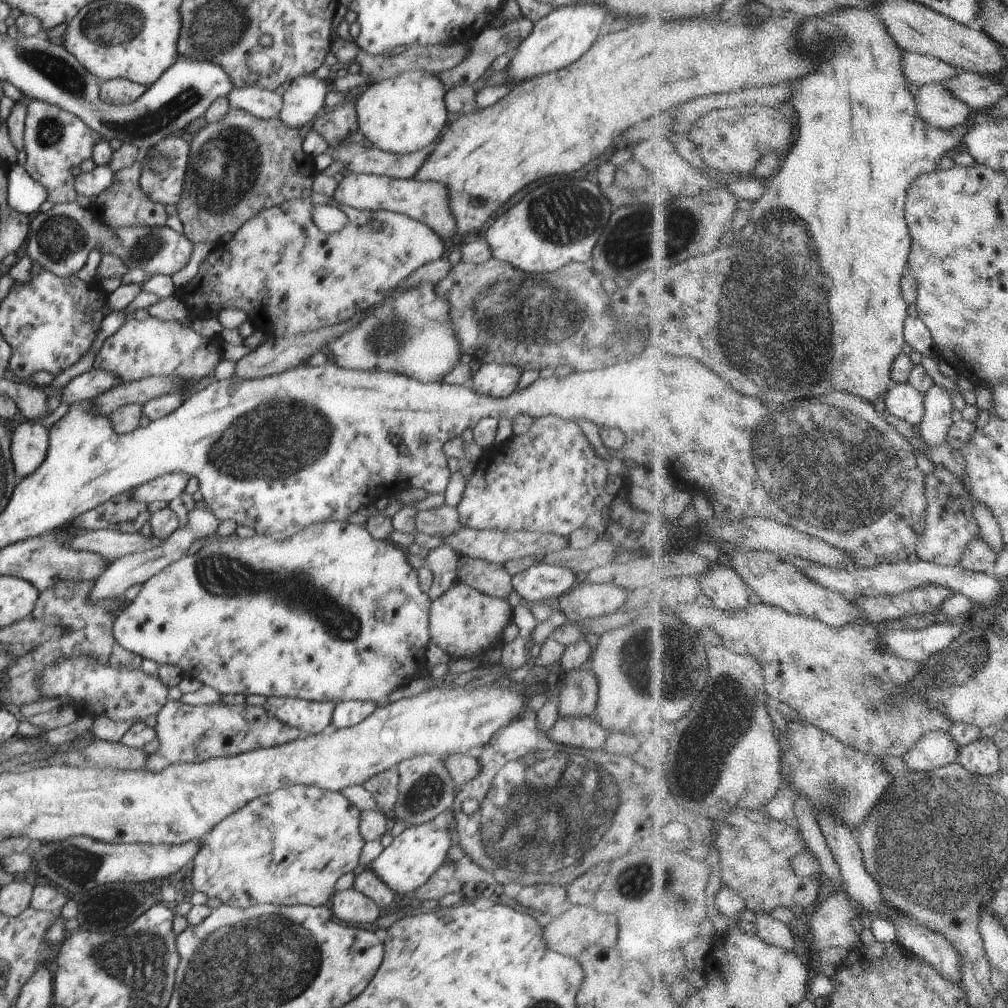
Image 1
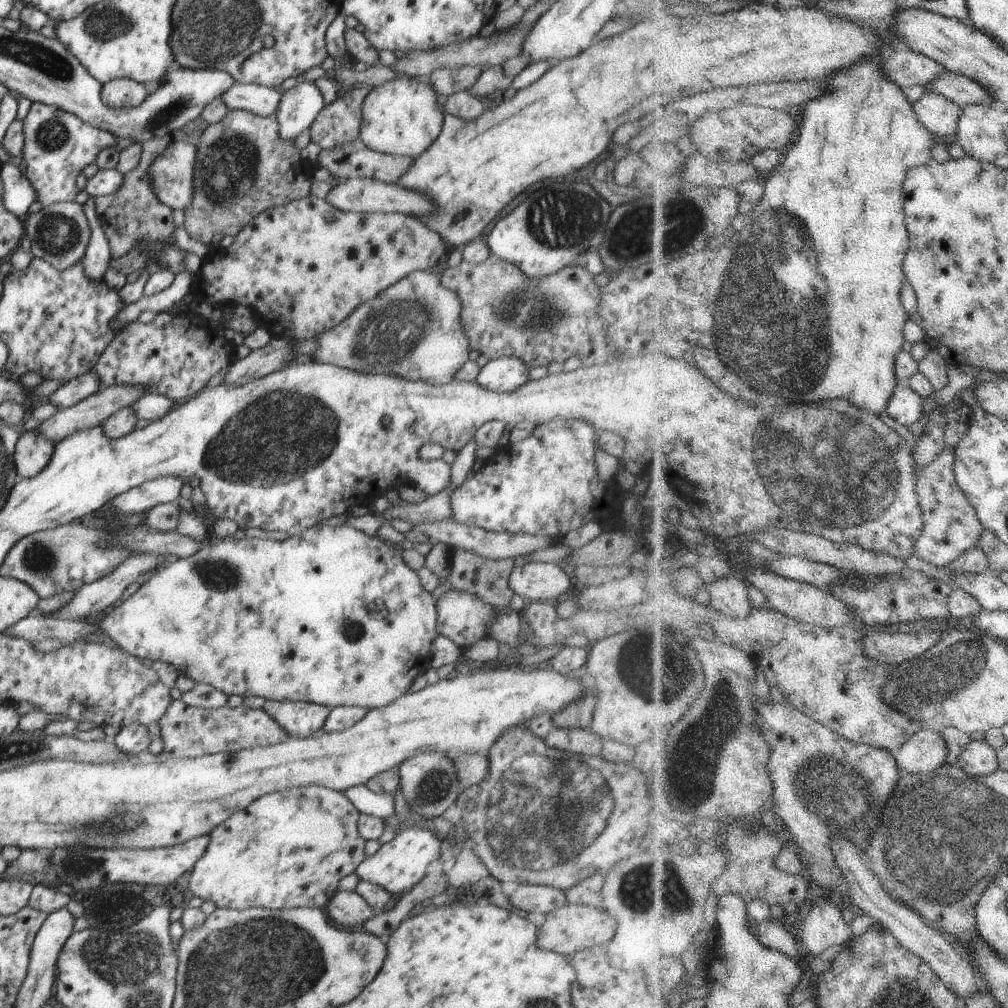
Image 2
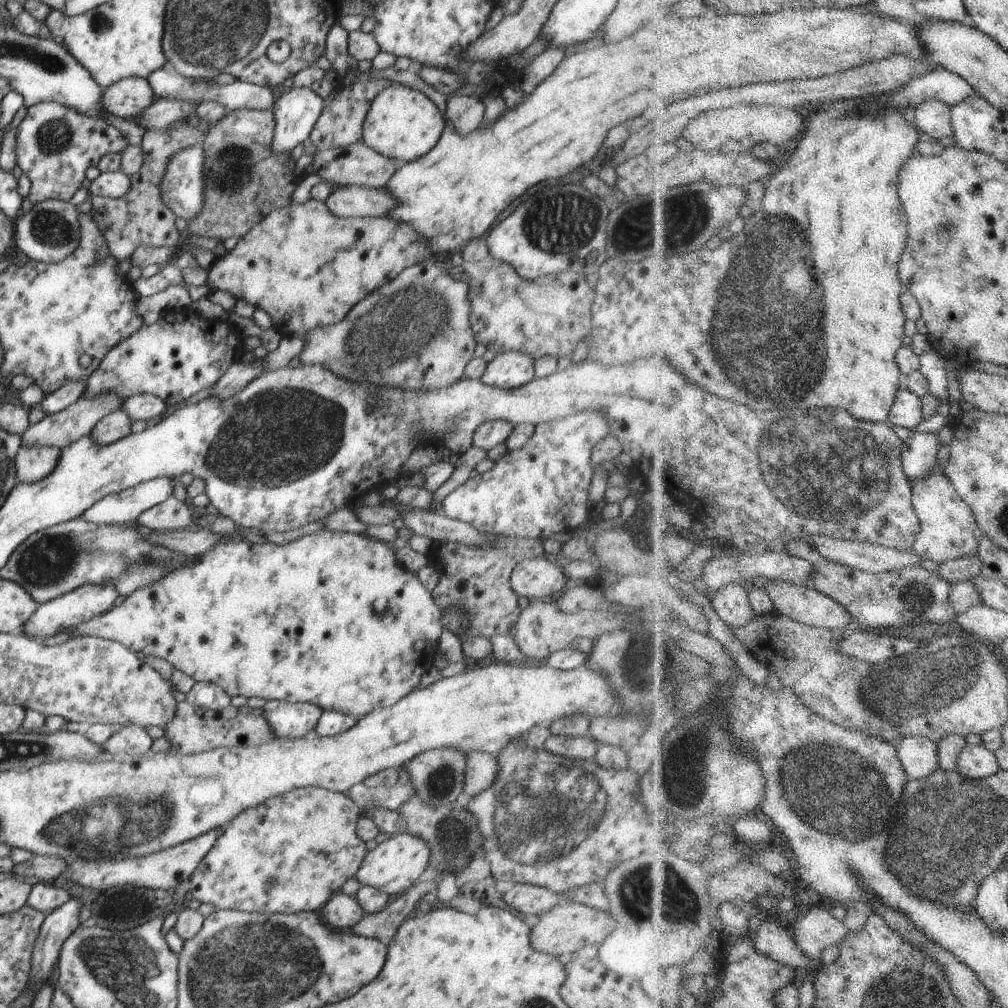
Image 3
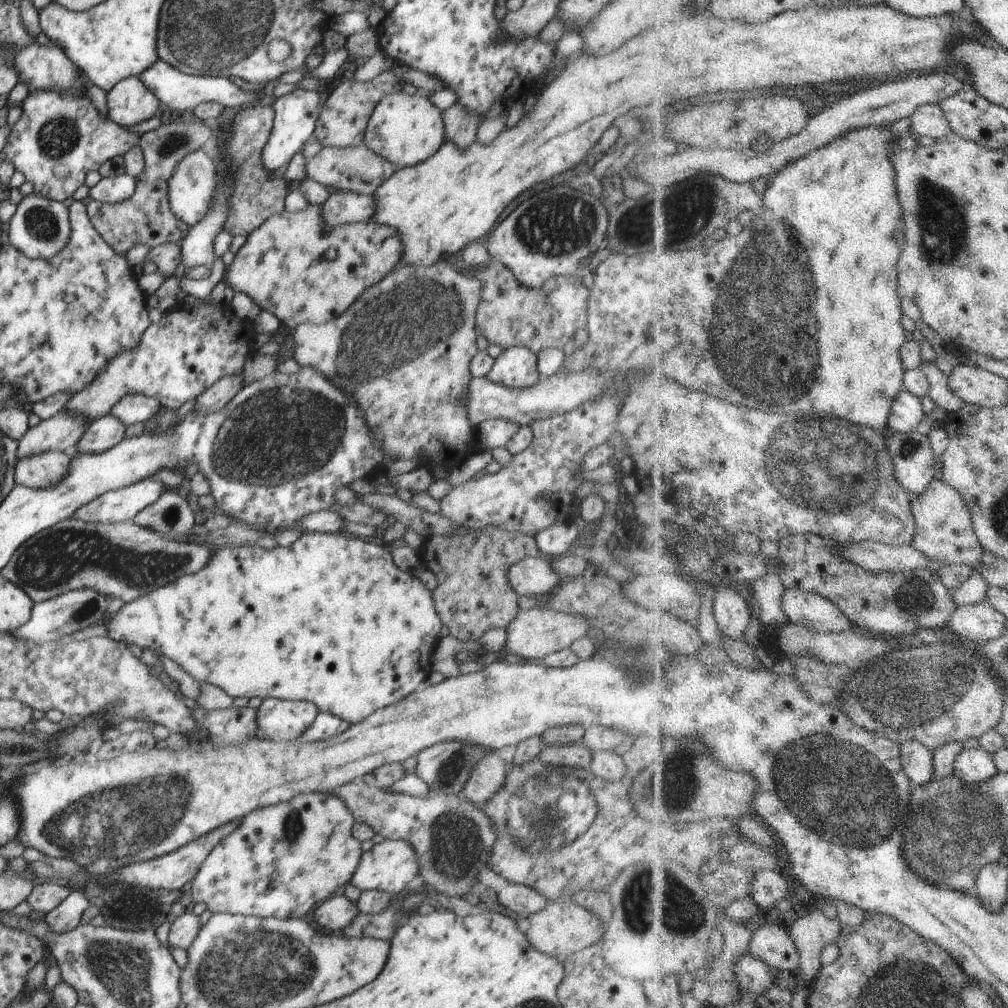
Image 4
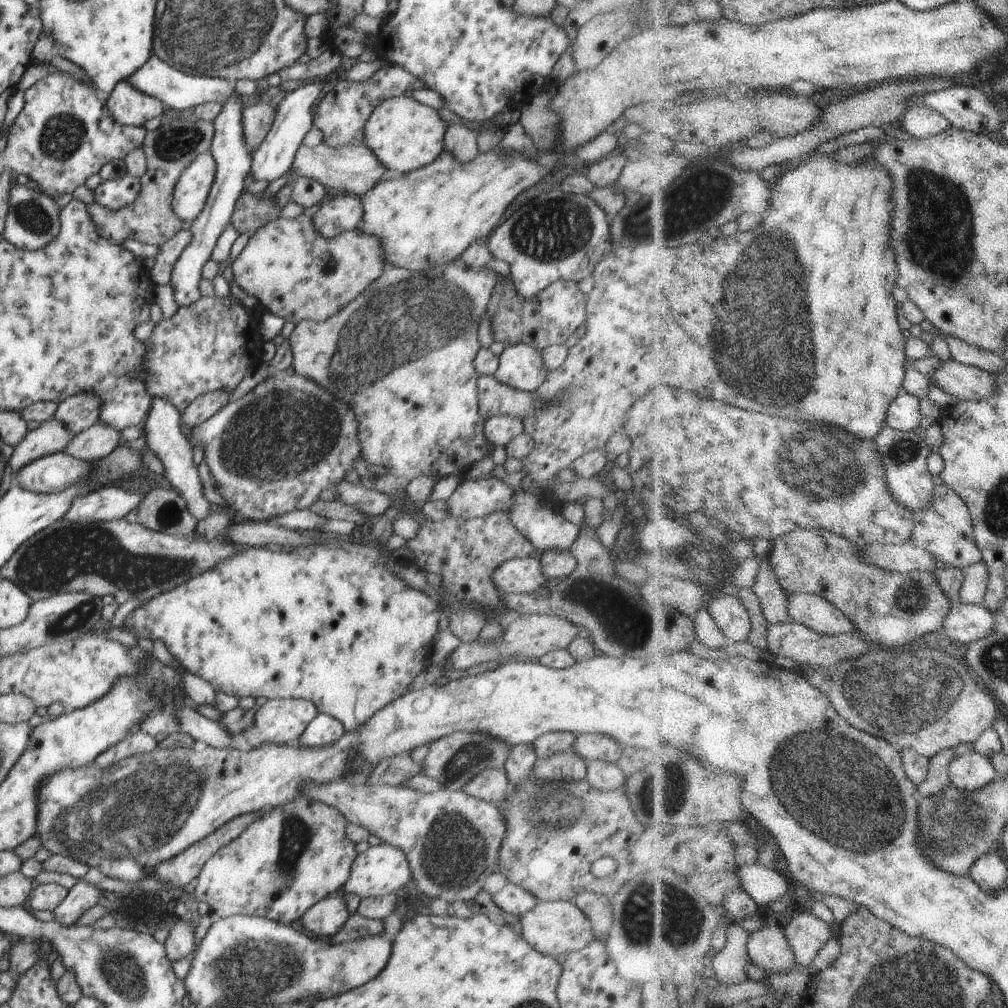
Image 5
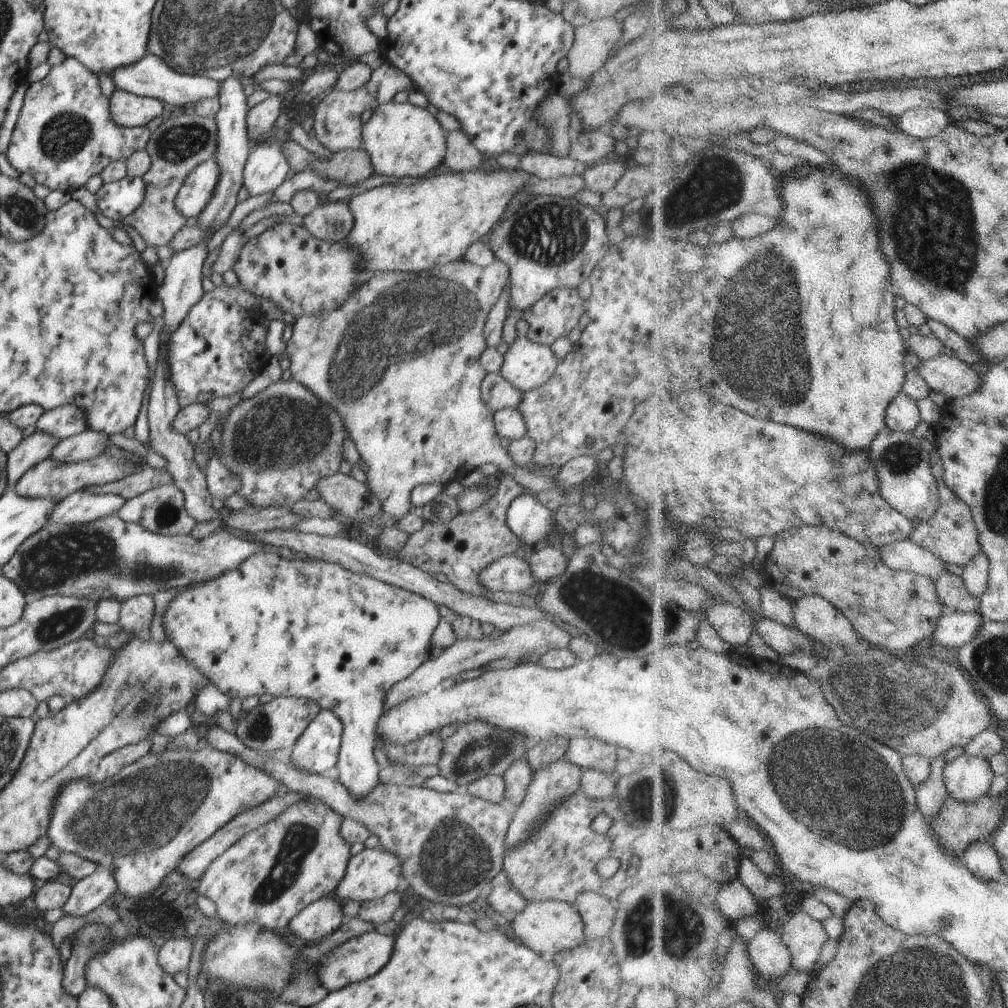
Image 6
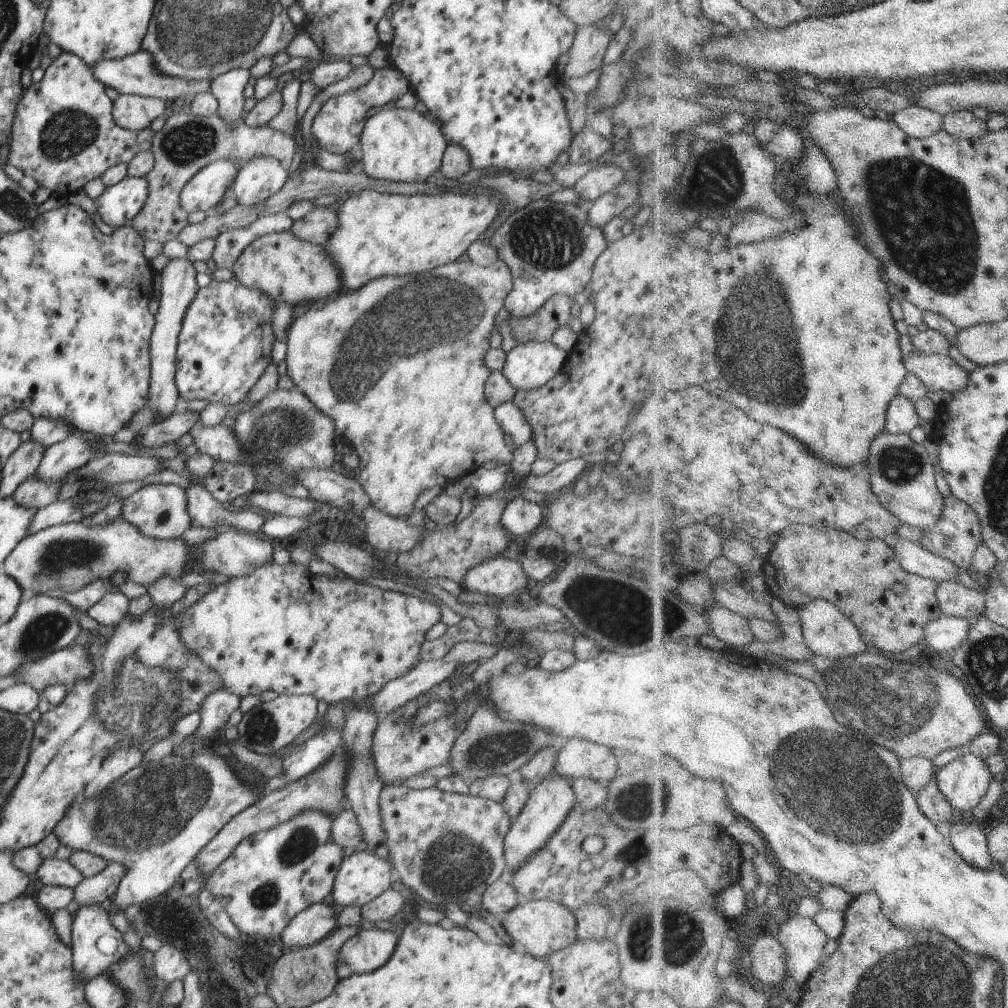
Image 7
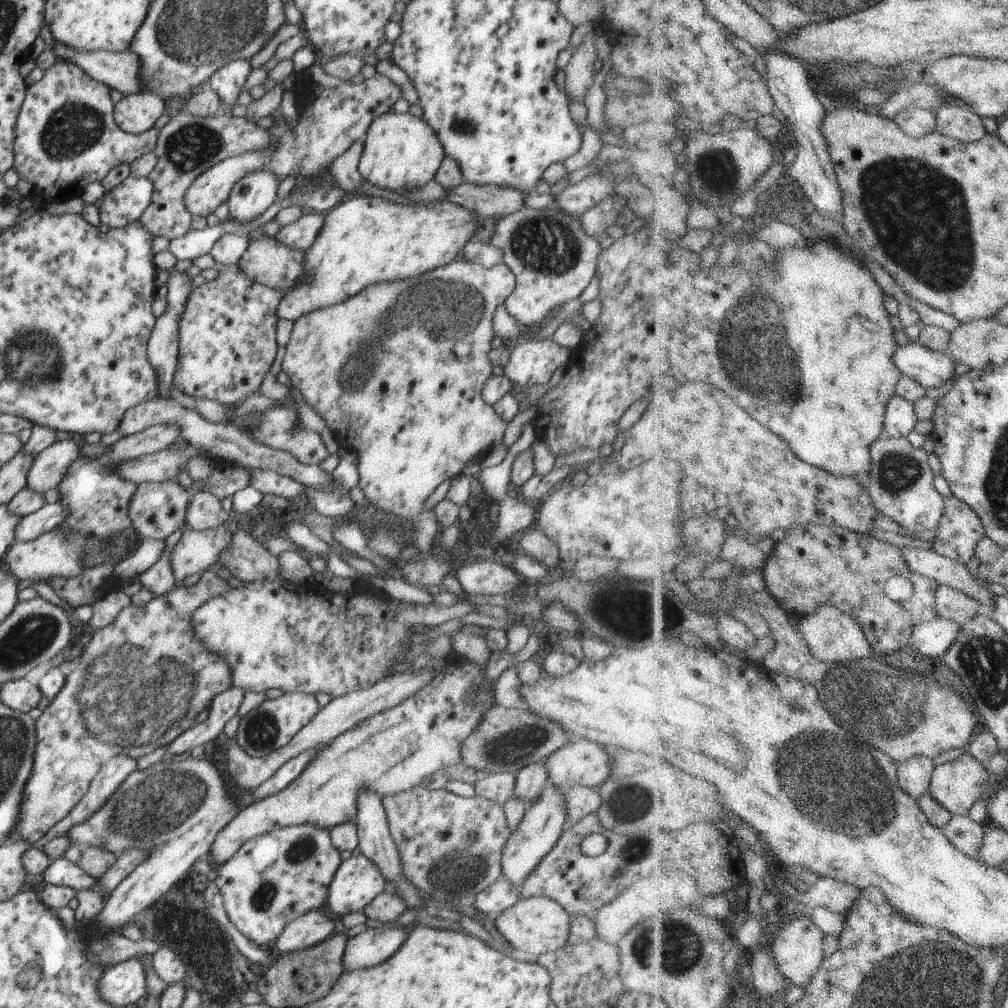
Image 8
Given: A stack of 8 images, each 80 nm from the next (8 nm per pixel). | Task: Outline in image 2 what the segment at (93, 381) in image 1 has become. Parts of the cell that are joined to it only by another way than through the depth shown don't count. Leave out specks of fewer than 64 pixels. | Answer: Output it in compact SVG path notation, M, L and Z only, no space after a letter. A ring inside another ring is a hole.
M90 370L86 374L68 381L55 393L48 396L47 400L55 404L59 410L67 409L102 390L102 386L103 384L101 383L100 377L94 370Z

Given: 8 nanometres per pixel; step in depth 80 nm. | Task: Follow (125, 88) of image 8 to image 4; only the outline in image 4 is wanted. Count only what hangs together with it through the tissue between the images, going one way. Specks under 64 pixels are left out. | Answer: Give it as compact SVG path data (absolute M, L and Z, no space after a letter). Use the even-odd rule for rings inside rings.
M156 61L147 68L140 76L142 82L156 95L156 98L166 104L172 110L179 112L195 109L202 103L218 103L227 108L244 108L246 104L259 100L260 93L268 91L268 88L256 87L255 91L243 90L240 86L231 82L224 76L187 75L176 70L172 65L164 61Z

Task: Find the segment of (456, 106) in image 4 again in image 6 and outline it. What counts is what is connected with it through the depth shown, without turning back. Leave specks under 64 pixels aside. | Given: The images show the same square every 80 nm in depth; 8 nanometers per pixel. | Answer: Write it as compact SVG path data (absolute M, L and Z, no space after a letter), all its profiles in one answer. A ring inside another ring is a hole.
M460 129L447 133L447 147L443 165L452 172L468 172L483 161L482 154L472 146L470 137Z

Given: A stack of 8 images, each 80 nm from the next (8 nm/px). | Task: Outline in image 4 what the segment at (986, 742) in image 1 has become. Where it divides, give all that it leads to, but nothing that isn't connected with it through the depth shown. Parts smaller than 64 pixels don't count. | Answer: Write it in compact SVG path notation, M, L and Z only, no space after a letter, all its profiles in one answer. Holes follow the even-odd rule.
M984 747L964 749L955 764L955 778L967 783L980 784L992 780L999 772L995 755Z

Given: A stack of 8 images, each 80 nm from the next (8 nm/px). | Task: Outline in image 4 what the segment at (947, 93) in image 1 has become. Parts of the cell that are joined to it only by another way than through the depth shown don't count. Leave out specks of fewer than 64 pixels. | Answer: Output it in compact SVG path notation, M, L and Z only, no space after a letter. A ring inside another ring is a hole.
M940 103L922 105L912 116L912 132L943 139L953 131L947 112Z

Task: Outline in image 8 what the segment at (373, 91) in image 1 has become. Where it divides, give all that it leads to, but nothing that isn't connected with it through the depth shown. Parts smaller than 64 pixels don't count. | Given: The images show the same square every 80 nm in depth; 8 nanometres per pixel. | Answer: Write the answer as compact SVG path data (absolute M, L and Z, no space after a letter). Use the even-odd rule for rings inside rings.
M390 110L370 124L358 171L377 188L406 194L434 179L445 157L440 140L423 118L409 111L398 114Z

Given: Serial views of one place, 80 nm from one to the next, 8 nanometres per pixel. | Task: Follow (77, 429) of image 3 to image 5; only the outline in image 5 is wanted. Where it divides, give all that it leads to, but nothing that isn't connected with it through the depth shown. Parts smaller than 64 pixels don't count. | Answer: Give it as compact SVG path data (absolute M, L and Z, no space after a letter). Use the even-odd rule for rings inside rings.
M56 417L42 421L38 428L27 432L15 446L10 466L15 474L37 458L62 452L76 435Z

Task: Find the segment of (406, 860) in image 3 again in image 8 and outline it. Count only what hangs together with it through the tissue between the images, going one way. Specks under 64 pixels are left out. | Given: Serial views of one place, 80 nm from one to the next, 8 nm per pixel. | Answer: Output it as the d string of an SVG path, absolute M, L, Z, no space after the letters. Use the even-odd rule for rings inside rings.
M350 856L341 862L328 890L326 911L334 919L363 910L384 891L386 878L366 856Z

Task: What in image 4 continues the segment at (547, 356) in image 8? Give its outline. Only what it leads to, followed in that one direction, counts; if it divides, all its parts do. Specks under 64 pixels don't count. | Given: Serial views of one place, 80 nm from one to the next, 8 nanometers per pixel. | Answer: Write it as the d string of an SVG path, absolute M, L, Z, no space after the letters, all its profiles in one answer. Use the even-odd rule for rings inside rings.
M510 347L494 359L486 378L508 388L526 388L538 381L538 362L528 347Z

